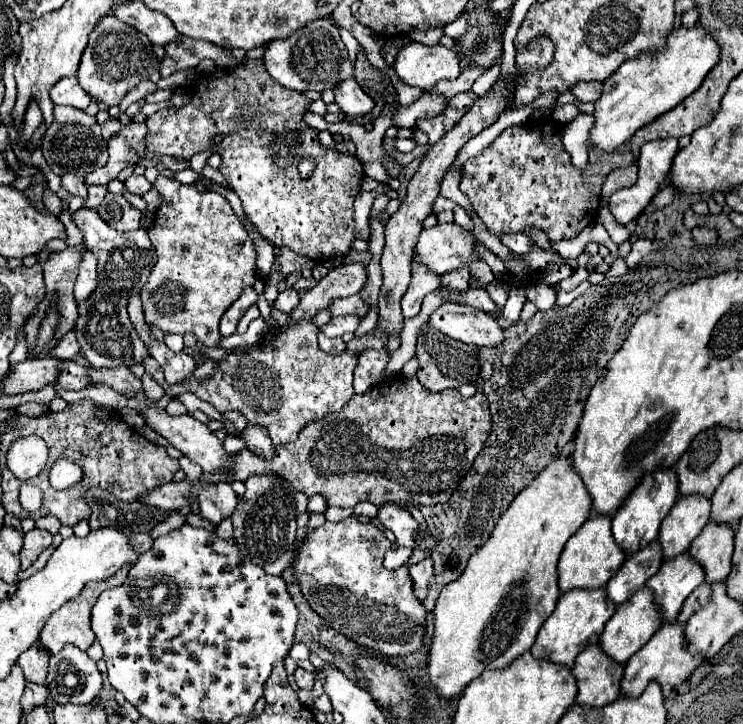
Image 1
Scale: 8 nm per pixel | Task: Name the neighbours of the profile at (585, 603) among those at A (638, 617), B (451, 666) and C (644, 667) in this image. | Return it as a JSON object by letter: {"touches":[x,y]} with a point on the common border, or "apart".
{"A":{"touches":[605,624]},"B":{"touches":[545,621]},"C":"apart"}

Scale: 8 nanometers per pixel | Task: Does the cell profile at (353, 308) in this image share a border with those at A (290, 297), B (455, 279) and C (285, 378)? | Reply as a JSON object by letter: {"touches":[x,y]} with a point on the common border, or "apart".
{"A":"apart","B":"apart","C":{"touches":[341,297]}}

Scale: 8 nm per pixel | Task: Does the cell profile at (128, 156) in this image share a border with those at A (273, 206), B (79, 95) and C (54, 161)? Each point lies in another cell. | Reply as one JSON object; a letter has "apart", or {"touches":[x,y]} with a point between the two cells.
{"A":{"touches":[145,135]},"B":"apart","C":{"touches":[100,166]}}

